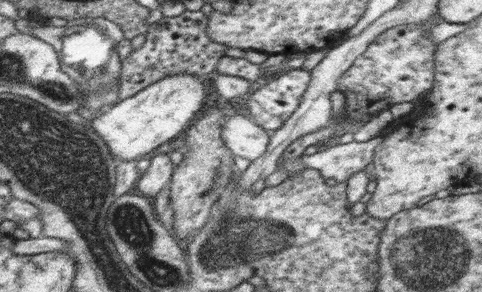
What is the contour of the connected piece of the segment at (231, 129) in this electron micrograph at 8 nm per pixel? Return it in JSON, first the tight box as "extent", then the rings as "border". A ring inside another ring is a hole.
{"extent":[221,114,271,161],"border":[[[235,114],[223,122],[221,137],[231,153],[253,161],[265,153],[271,133],[253,119]]]}

